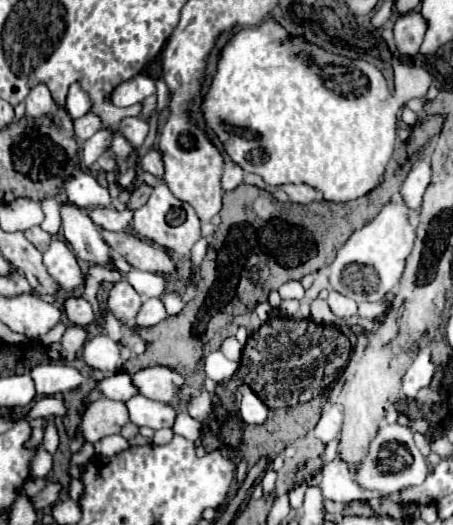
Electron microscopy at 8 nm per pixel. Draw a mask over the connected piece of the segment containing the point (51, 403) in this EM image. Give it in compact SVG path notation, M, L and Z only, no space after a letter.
M46 396L40 398L38 402L34 402L34 408L30 410L30 414L26 416L26 420L34 420L34 418L50 418L50 416L64 416L66 408L62 398L54 398L54 396Z

